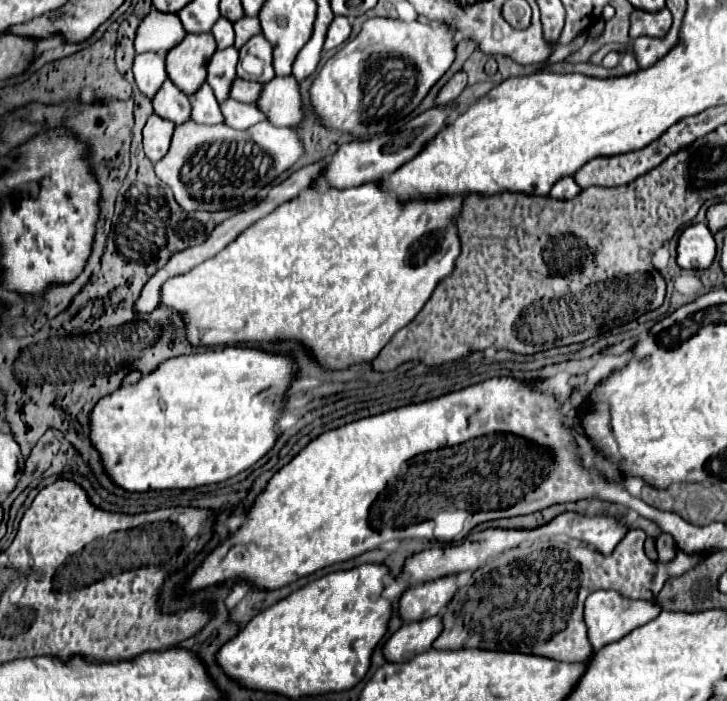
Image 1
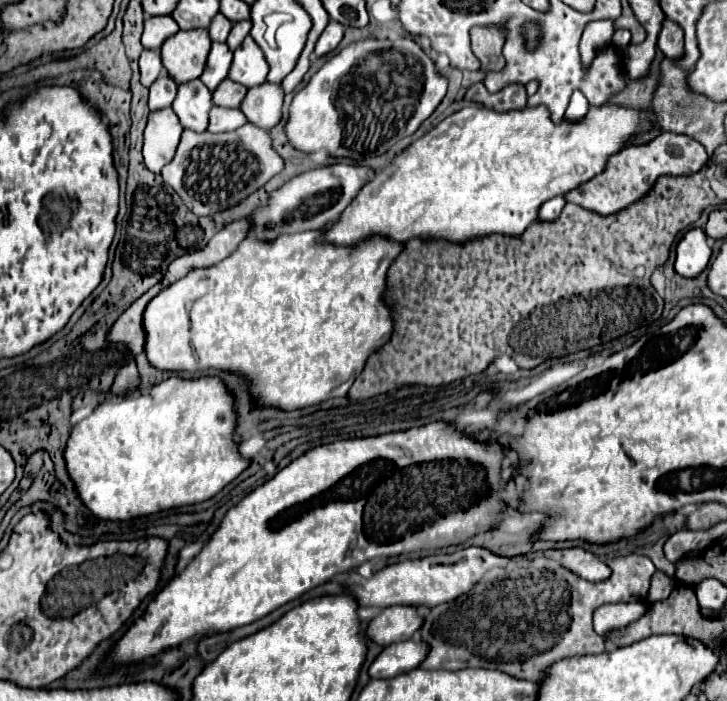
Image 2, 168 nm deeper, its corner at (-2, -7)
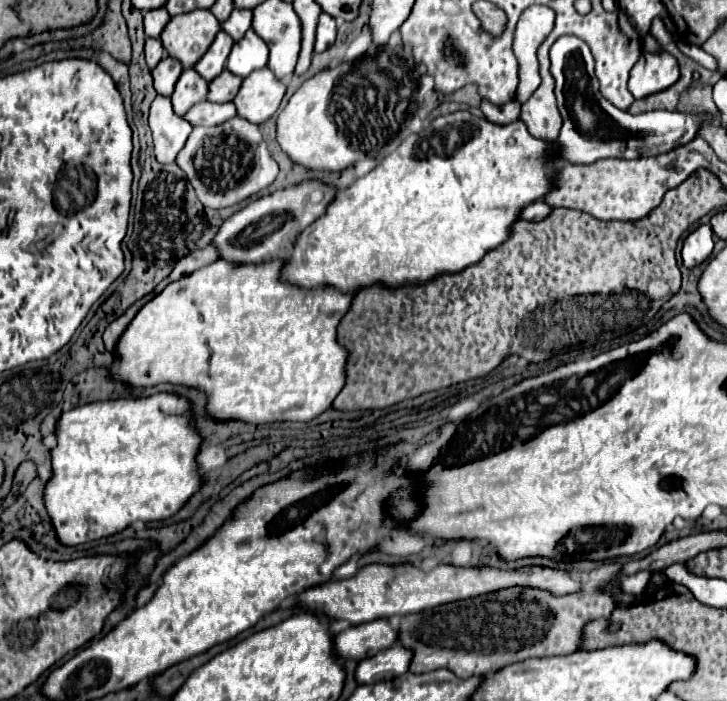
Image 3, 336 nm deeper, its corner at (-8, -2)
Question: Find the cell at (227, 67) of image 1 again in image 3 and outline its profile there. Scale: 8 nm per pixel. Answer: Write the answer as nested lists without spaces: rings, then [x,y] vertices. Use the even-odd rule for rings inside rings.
[[[220,31],[214,39],[214,43],[208,47],[208,51],[196,61],[194,69],[200,71],[200,75],[210,81],[214,79],[216,75],[220,75],[220,71],[224,69],[224,63],[228,59],[228,51],[232,49],[234,41],[230,35],[226,35],[224,31]]]

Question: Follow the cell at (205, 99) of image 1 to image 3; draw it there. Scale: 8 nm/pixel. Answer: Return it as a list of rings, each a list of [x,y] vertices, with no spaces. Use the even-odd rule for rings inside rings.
[[[184,69],[170,97],[174,113],[184,115],[184,111],[188,111],[192,103],[204,101],[206,93],[208,93],[208,81],[202,79],[194,69]]]

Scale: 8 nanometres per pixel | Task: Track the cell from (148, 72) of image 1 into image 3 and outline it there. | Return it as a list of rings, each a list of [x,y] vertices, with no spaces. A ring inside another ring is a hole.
[[[148,37],[144,51],[146,51],[146,65],[148,65],[150,69],[154,69],[156,63],[164,57],[164,47],[162,47],[162,41],[160,41],[160,39],[150,39],[150,37]]]

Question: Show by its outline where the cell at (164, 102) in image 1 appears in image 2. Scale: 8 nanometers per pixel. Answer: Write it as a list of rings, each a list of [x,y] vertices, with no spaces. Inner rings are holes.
[[[162,76],[162,80],[156,80],[156,84],[150,86],[150,110],[162,110],[170,108],[178,92],[178,84],[170,76]]]

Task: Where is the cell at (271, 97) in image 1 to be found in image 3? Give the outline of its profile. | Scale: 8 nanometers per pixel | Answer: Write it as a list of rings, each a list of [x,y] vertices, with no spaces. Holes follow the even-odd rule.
[[[264,67],[252,71],[242,81],[240,91],[232,103],[236,105],[238,117],[260,125],[276,113],[284,93],[286,87],[282,85],[282,81],[276,79],[276,75],[268,67]]]

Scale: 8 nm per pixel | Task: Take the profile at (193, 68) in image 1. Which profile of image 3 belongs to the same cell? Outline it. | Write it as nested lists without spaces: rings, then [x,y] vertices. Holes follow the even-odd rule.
[[[198,9],[172,17],[160,39],[166,53],[188,69],[196,63],[196,59],[200,59],[200,55],[204,55],[208,45],[212,45],[218,31],[220,21],[212,15],[212,11]]]

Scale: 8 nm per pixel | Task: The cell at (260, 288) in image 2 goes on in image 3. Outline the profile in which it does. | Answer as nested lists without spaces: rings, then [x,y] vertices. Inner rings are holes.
[[[218,259],[216,263],[194,271],[192,275],[186,275],[180,281],[174,281],[166,285],[154,299],[150,299],[132,319],[132,323],[126,327],[126,331],[120,335],[114,357],[118,359],[116,367],[108,367],[108,377],[114,383],[132,385],[132,387],[154,387],[158,383],[172,383],[172,385],[184,385],[192,389],[200,389],[206,393],[206,415],[216,421],[244,421],[244,423],[274,423],[274,421],[300,421],[308,423],[316,419],[320,413],[324,413],[340,389],[344,387],[344,367],[348,353],[336,343],[336,323],[344,317],[344,311],[350,307],[350,299],[354,295],[344,295],[332,287],[320,287],[316,291],[304,291],[296,289],[294,285],[286,285],[280,281],[280,269],[284,267],[284,261],[272,261],[272,263],[260,263],[260,265],[228,265],[228,261]]]

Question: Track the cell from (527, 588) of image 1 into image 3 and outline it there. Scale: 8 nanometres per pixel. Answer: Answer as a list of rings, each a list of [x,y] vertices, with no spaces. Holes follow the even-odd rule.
[[[604,563],[594,569],[590,581],[572,595],[554,597],[548,595],[548,591],[510,587],[494,595],[480,595],[480,599],[446,603],[398,619],[398,643],[412,651],[410,673],[420,675],[434,669],[448,669],[460,679],[486,675],[530,657],[570,655],[578,649],[582,627],[596,617],[608,619],[616,607],[614,599],[600,591],[616,579],[626,593],[640,595],[650,581],[650,573],[640,571],[624,577],[620,575],[620,565]]]

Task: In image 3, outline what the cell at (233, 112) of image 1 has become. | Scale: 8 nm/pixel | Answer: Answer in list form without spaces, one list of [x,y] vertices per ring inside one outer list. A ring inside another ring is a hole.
[[[200,101],[192,105],[186,113],[184,119],[192,127],[216,127],[228,119],[236,117],[236,107],[234,103],[210,103],[210,101]]]

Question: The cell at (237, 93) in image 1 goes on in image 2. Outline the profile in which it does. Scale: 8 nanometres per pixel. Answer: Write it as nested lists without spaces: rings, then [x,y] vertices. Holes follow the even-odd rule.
[[[224,80],[220,84],[220,88],[214,90],[214,104],[216,106],[228,106],[228,108],[238,108],[242,104],[242,100],[246,98],[246,92],[248,88],[238,84],[238,82],[232,82],[232,80]]]

